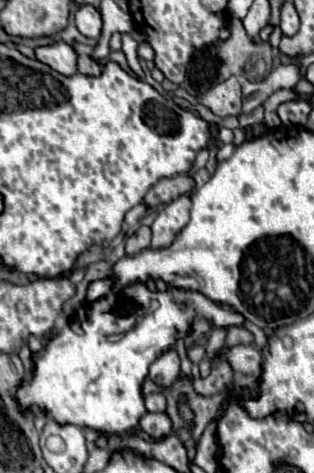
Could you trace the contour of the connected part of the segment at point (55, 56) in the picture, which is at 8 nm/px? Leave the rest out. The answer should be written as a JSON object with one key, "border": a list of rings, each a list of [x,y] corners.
{"border":[[[55,42],[51,46],[35,48],[35,54],[39,62],[51,66],[59,74],[65,74],[65,76],[77,74],[77,52],[73,46],[65,42]]]}

